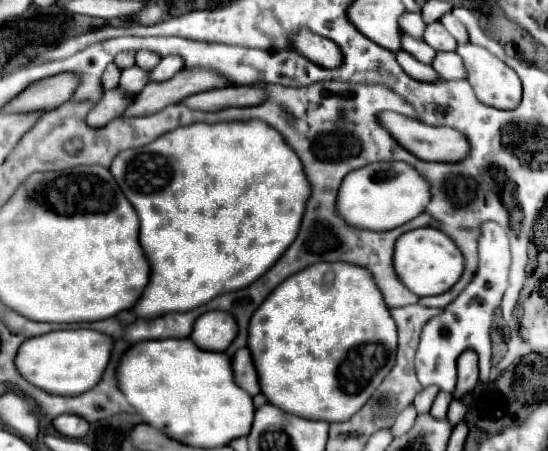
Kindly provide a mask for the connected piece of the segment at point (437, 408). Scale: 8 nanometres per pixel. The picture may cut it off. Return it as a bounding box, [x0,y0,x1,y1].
[431,392,453,418]

